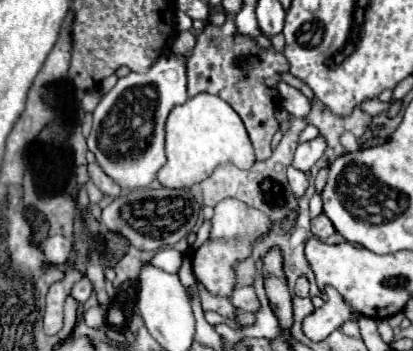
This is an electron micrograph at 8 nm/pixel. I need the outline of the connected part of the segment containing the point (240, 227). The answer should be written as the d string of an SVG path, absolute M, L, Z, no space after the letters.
M226 198L216 204L214 208L214 218L212 218L212 228L210 228L210 238L192 254L192 270L196 278L212 292L218 296L230 296L234 288L234 262L244 260L251 256L252 248L256 238L262 234L262 230L268 228L268 218L242 204L240 200Z

